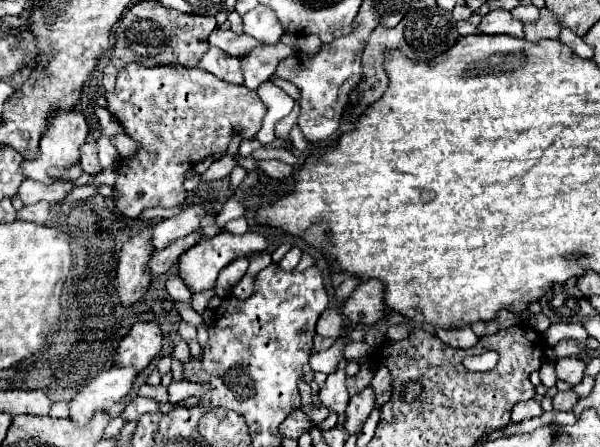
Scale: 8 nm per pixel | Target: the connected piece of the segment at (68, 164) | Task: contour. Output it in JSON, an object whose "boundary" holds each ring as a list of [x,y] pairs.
{"boundary":[[[76,110],[58,112],[52,118],[52,122],[48,124],[48,130],[40,140],[40,154],[34,160],[24,160],[24,164],[22,164],[24,178],[30,178],[30,180],[36,180],[42,184],[58,182],[58,178],[50,178],[48,170],[50,168],[72,168],[74,164],[78,164],[80,162],[80,146],[86,142],[86,136],[88,136],[88,124],[82,114],[78,114]]]}

